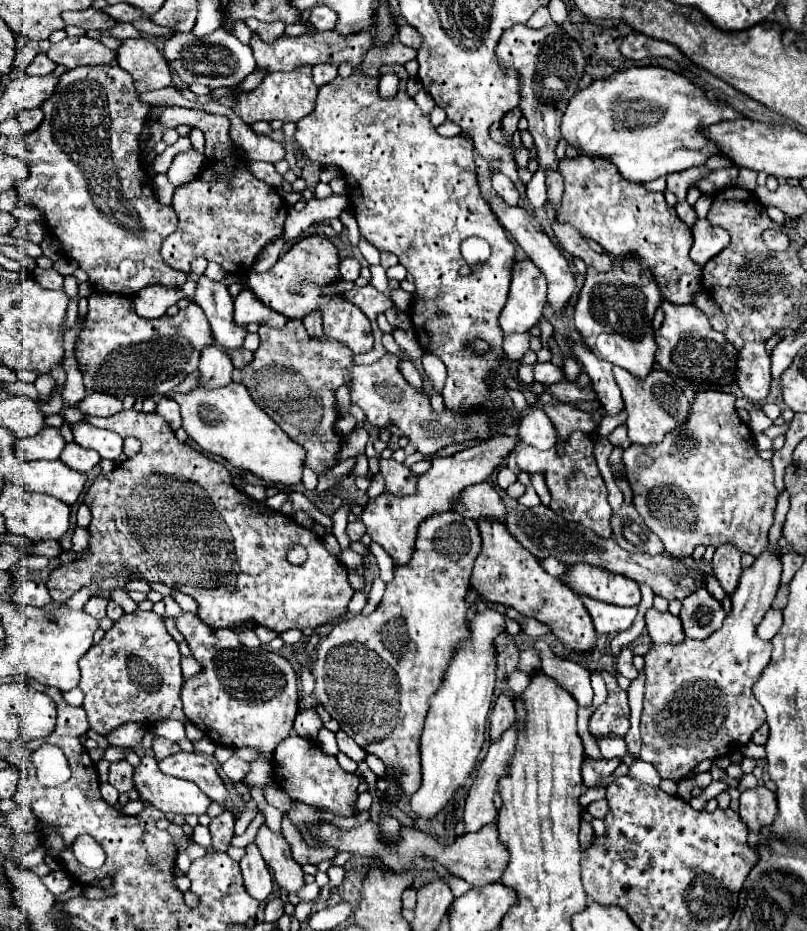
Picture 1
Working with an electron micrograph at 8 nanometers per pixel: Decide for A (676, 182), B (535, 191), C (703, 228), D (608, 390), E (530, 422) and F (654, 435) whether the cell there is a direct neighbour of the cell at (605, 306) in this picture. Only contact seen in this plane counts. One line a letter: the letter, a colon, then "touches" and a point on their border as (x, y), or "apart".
A: apart
B: apart
C: apart
D: touches (592, 349)
E: apart
F: touches (633, 374)

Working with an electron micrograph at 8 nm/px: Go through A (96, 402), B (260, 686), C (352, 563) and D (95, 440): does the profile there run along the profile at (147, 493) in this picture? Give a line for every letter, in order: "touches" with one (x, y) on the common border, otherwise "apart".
A: touches (104, 416)
B: touches (212, 627)
C: touches (343, 564)
D: touches (105, 428)

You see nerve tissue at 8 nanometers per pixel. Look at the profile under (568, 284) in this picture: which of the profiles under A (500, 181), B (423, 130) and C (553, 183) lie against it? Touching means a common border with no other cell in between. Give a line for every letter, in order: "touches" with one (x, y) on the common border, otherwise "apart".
A: touches (504, 201)
B: touches (499, 224)
C: apart

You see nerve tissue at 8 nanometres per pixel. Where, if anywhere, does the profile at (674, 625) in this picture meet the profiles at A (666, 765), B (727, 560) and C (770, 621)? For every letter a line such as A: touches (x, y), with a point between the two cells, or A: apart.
A: touches (669, 643)
B: apart
C: apart

